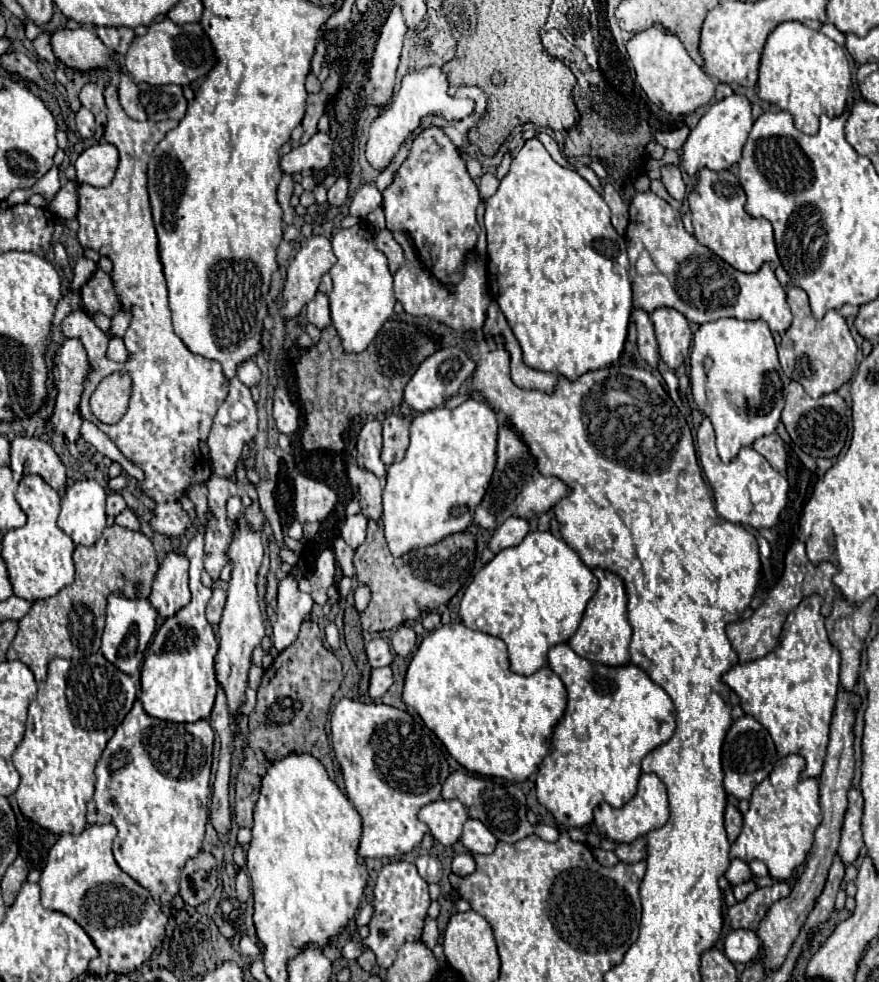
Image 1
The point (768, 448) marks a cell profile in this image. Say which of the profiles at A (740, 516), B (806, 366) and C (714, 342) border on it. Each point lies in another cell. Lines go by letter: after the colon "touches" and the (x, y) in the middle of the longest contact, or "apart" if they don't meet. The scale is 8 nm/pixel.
A: touches (767, 461)
B: apart
C: touches (762, 436)

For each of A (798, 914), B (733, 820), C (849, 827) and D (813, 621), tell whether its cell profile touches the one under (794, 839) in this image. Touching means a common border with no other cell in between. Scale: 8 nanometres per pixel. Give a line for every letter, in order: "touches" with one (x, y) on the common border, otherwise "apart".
A: touches (818, 824)
B: touches (740, 830)
C: apart
D: touches (805, 764)

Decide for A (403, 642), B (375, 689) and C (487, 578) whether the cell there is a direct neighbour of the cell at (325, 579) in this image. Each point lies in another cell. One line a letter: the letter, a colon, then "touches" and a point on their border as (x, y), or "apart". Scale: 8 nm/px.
A: apart
B: apart
C: apart

